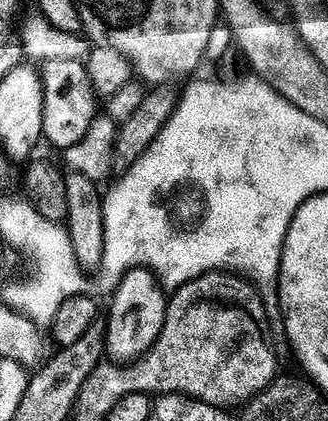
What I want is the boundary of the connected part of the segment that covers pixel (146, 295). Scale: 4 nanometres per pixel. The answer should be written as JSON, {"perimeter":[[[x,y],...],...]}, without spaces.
{"perimeter":[[[148,267],[131,268],[112,293],[113,309],[109,312],[109,333],[105,344],[114,361],[129,362],[140,358],[153,347],[165,325],[169,302],[160,279]]]}

